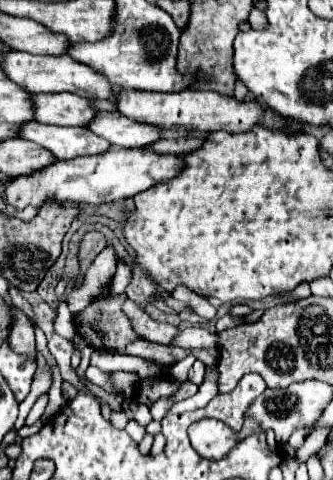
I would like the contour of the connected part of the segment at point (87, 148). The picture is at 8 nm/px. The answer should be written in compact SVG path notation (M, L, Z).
M36 120L20 126L18 138L44 146L46 150L56 154L58 160L72 160L88 154L102 154L110 148L110 144L104 138L98 138L86 128L50 126L50 124L40 124Z

